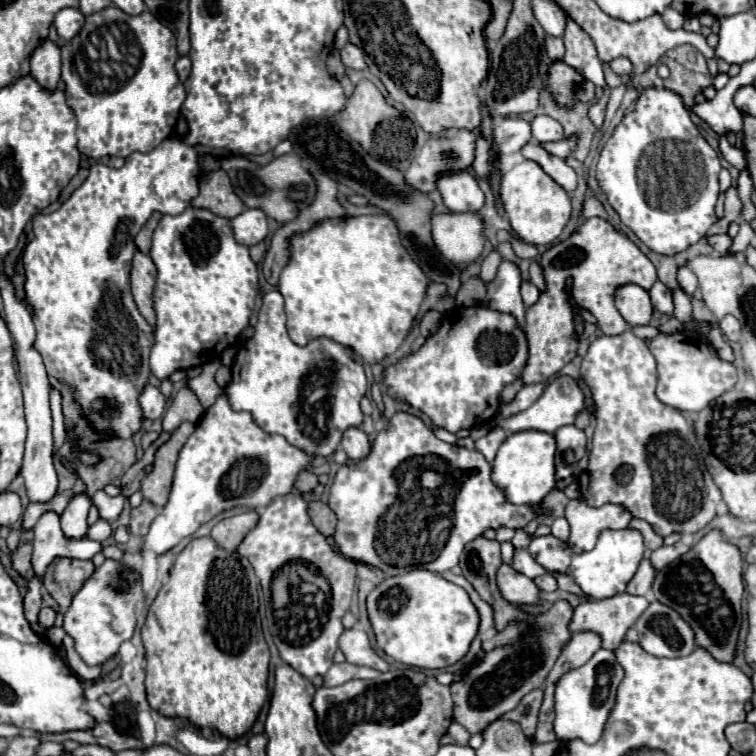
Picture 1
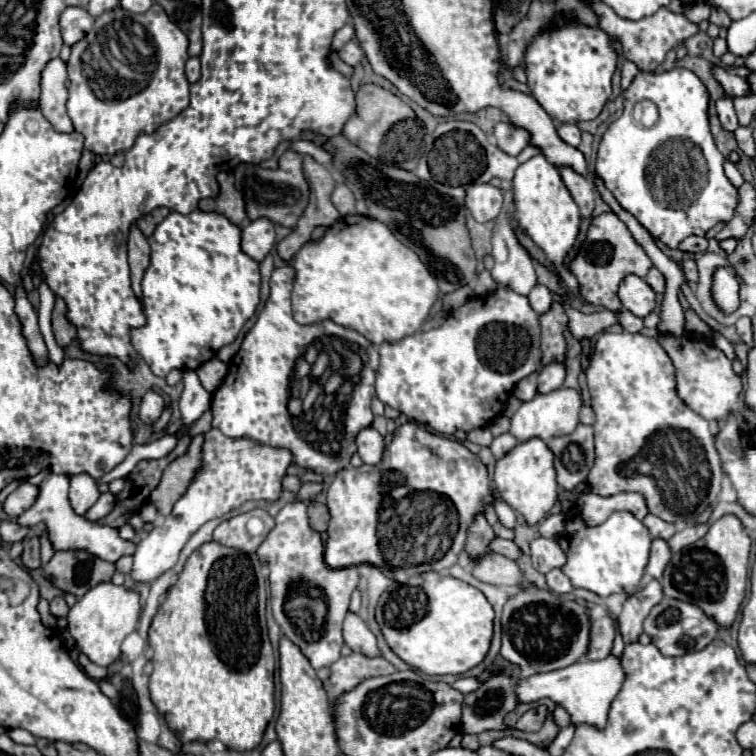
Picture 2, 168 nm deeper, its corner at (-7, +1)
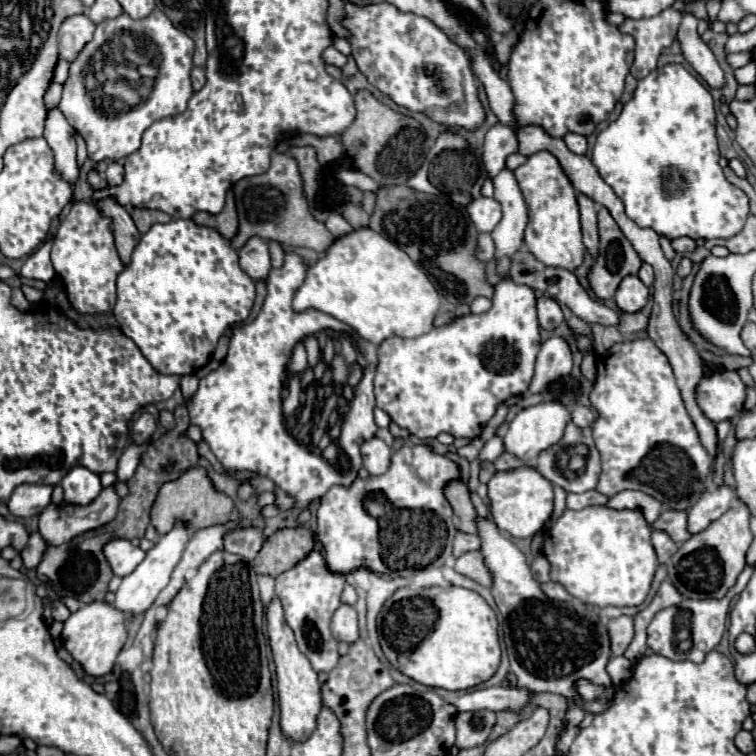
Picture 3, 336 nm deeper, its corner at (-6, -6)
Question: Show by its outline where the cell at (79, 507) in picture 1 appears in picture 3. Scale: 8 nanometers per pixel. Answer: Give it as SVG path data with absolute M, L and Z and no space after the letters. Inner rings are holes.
M82 465L70 469L70 473L66 473L60 485L64 489L64 501L72 505L88 505L102 491L100 477Z

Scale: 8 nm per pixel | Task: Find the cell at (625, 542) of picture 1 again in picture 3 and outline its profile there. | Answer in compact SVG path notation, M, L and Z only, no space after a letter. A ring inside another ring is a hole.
M590 505L580 511L566 509L556 519L542 549L550 561L550 579L588 605L638 607L644 603L658 567L650 531L638 509L618 511L606 509L606 505Z

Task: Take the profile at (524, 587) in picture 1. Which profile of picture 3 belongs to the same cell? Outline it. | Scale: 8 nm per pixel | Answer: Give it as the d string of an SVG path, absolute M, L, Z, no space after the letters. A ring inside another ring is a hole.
M470 551L470 553L462 553L460 557L456 557L454 569L474 581L478 581L484 587L492 585L492 575L488 571L488 567L484 565L484 559L480 555L480 551Z

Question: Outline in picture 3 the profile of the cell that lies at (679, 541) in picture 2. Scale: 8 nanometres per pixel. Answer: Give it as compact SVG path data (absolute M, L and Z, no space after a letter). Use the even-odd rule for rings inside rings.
M726 483L706 491L688 513L688 531L696 535L702 529L706 529L712 521L716 521L720 515L724 515L730 509L734 499L736 499L736 489Z

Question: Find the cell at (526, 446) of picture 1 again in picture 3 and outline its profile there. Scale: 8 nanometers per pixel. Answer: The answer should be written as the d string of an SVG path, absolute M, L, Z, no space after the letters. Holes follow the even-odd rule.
M518 467L512 471L498 471L488 481L490 515L500 531L526 539L542 529L546 519L552 515L552 485L534 467Z

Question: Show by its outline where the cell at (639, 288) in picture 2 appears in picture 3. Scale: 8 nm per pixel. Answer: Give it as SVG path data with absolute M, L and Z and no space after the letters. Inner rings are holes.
M626 275L616 289L614 301L622 311L634 313L634 311L640 311L646 305L648 295L650 295L648 287L636 275Z

